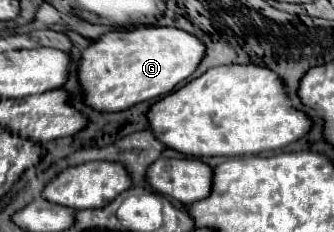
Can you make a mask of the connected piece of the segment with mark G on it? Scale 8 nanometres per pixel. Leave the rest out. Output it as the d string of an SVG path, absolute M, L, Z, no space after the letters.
M136 27L136 29L122 29L122 31L108 31L96 41L92 41L80 53L78 65L78 85L82 91L84 105L92 107L100 113L116 113L130 109L136 103L156 99L160 95L170 93L180 81L192 75L204 57L204 45L194 35L174 29L174 27Z

